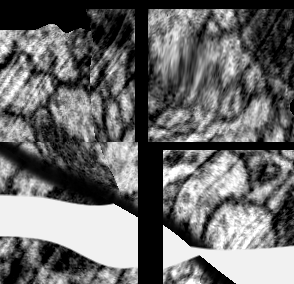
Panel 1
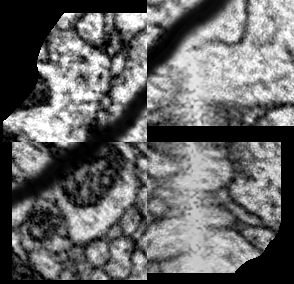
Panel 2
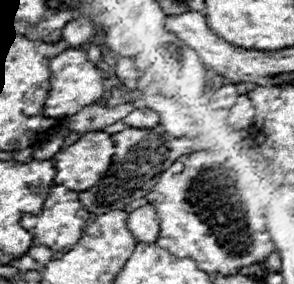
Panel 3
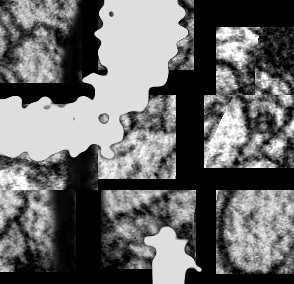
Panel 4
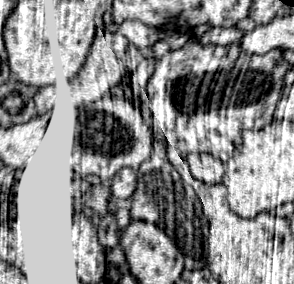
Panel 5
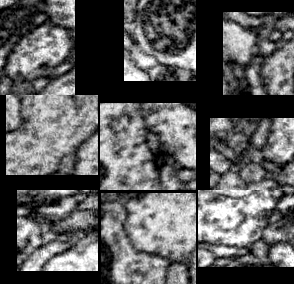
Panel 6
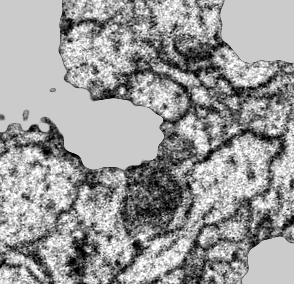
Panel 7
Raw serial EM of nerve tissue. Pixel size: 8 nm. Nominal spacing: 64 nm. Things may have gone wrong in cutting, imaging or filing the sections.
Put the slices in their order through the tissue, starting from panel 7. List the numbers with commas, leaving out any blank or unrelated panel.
7, 4, 1, 3, 5, 2, 6

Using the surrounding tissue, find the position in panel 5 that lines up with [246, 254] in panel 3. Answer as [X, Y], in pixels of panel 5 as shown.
[265, 81]

